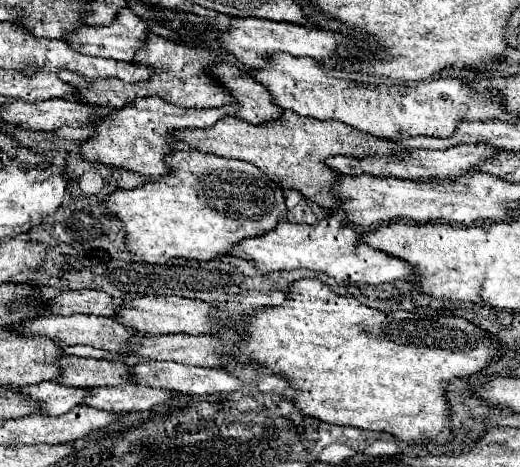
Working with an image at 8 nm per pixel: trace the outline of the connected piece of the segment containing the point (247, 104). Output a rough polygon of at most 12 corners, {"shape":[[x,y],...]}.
{"shape":[[234,63],[210,69],[236,97],[236,117],[254,125],[280,121],[272,93]]}

